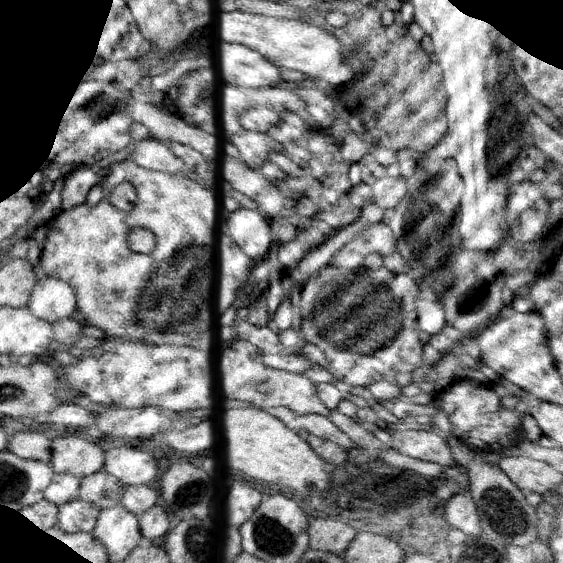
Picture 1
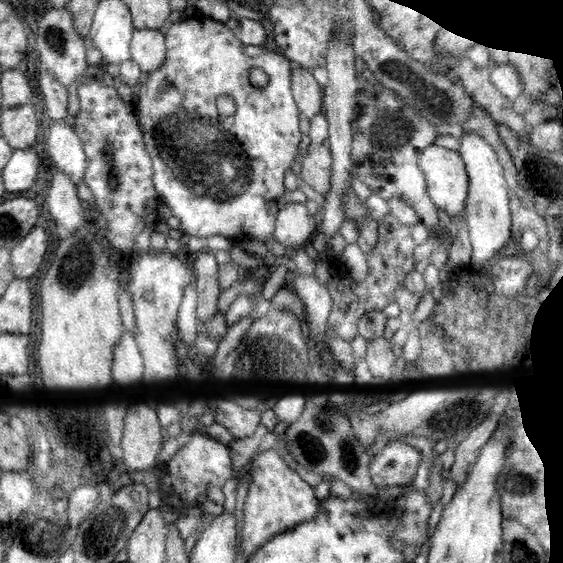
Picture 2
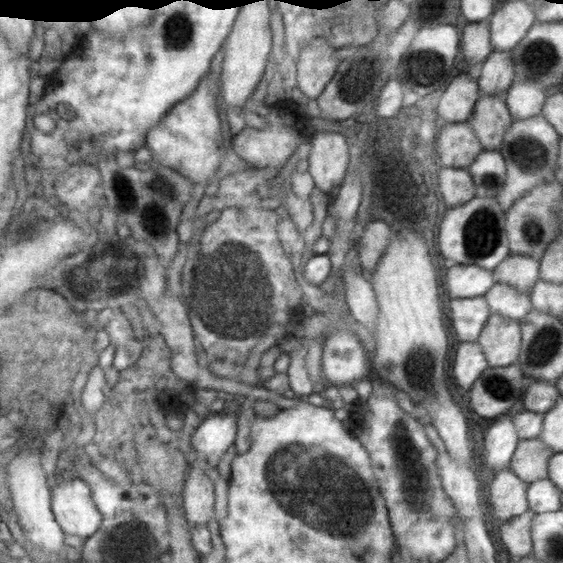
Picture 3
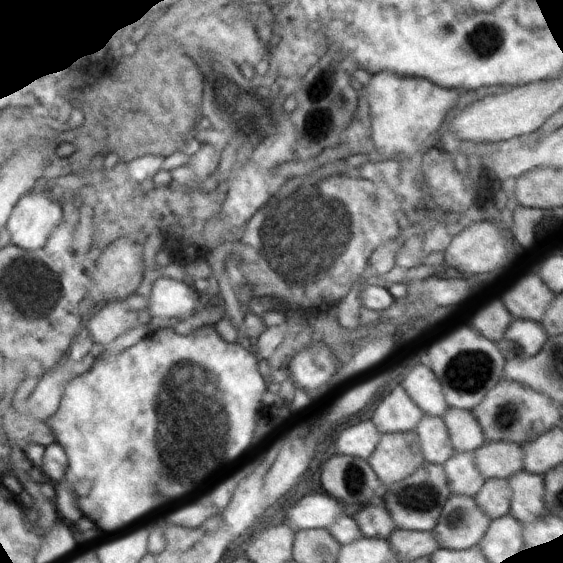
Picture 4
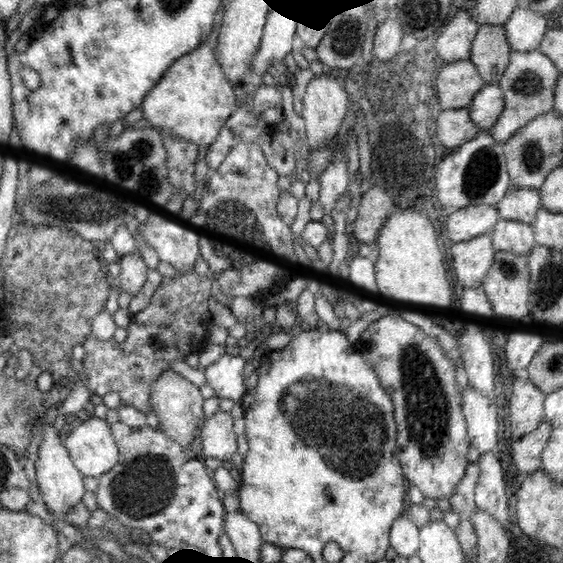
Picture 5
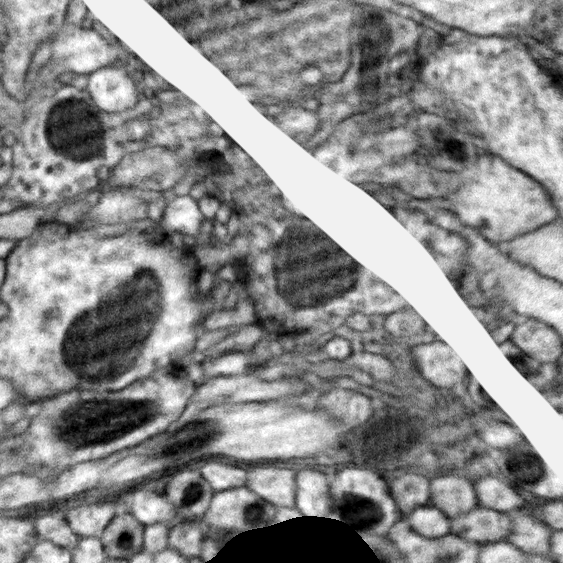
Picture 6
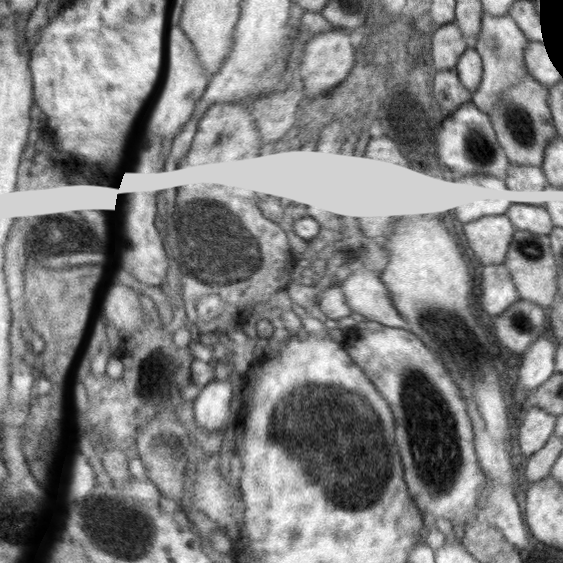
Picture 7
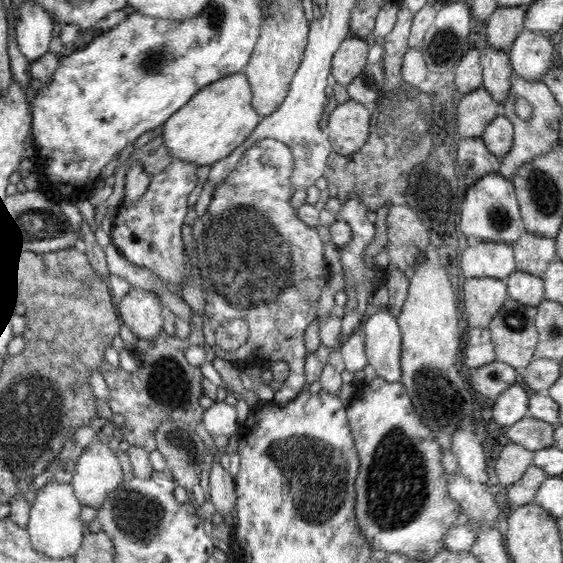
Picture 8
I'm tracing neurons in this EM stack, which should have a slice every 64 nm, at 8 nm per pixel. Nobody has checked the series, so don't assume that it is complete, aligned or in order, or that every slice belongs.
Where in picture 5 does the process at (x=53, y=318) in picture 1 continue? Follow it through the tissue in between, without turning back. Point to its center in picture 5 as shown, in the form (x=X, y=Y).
(x=405, y=539)

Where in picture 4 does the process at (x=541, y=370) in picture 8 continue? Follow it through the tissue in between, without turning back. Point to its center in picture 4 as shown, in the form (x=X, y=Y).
(x=374, y=523)

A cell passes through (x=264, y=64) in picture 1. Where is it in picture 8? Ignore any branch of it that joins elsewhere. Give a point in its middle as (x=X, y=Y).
(x=98, y=472)

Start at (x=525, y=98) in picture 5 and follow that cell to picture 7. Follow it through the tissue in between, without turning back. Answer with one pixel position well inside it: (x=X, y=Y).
(x=501, y=44)

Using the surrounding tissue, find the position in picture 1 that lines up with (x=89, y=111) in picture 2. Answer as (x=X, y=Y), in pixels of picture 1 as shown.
(x=85, y=386)

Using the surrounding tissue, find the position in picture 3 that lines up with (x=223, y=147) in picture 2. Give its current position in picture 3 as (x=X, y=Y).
(x=296, y=497)

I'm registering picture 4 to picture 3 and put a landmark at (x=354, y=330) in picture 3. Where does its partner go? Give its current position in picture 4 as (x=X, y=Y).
(x=344, y=362)

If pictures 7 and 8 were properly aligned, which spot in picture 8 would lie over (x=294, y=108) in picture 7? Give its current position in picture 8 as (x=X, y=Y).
(x=324, y=162)

